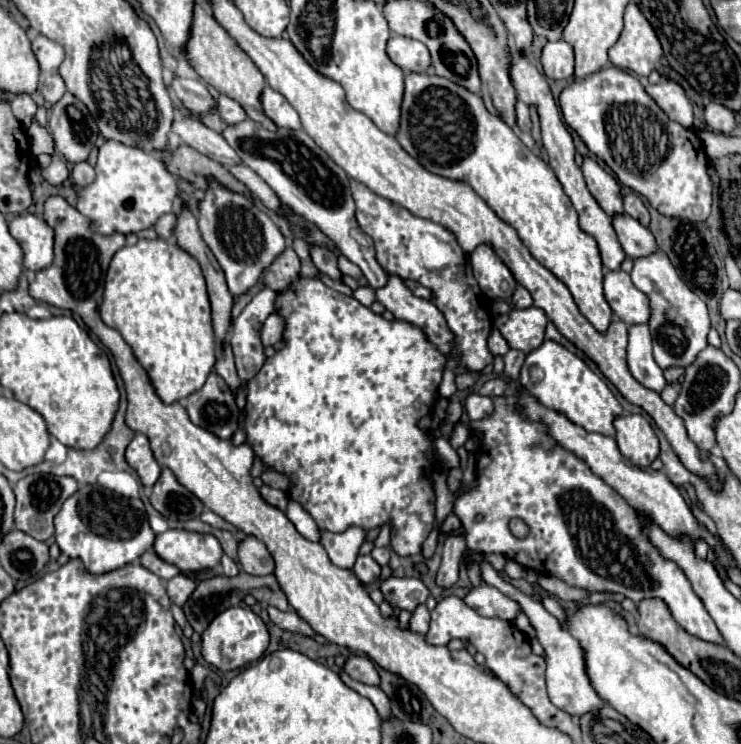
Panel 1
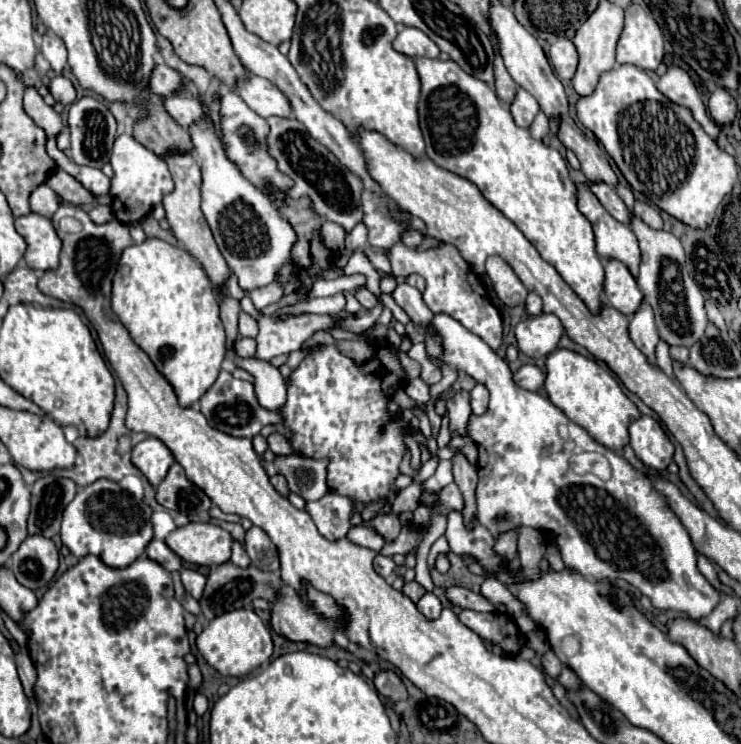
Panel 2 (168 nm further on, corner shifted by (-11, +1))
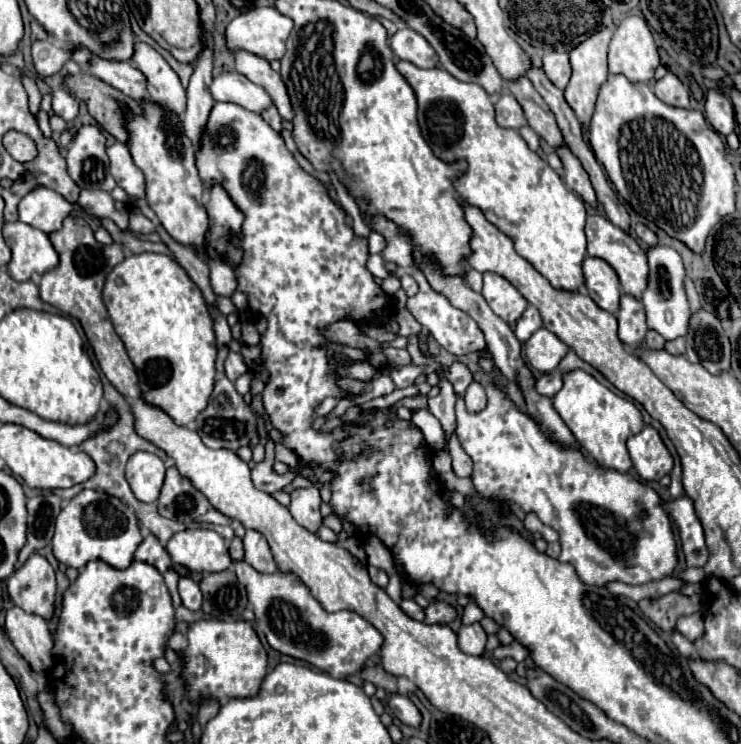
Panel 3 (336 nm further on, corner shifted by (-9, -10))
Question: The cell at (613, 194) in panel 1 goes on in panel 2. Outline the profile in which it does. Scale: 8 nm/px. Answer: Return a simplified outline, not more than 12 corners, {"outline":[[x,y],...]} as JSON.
{"outline":[[571,117],[559,139],[577,155],[587,181],[617,185],[607,155]]}

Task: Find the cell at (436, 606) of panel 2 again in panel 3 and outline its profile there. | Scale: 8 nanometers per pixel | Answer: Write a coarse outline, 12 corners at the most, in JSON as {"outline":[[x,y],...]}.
{"outline":[[403,598],[399,602],[409,618],[423,620],[421,608],[413,598]]}

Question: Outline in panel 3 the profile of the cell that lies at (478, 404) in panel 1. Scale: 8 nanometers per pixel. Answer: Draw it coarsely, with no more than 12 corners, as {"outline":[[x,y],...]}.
{"outline":[[471,382],[465,392],[467,412],[481,412],[487,404],[485,388]]}

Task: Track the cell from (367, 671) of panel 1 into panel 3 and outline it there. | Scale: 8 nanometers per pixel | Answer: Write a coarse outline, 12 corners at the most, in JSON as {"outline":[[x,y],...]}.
{"outline":[[393,694],[389,708],[407,726],[419,728],[421,712],[401,694]]}

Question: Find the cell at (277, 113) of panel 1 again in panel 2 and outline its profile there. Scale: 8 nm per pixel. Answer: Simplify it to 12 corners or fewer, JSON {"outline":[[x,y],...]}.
{"outline":[[251,75],[237,93],[261,117],[291,117],[277,85]]}

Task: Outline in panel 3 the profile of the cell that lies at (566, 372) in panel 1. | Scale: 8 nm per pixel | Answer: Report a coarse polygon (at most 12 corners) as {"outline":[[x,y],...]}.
{"outline":[[575,370],[553,408],[603,468],[627,472],[639,408]]}

